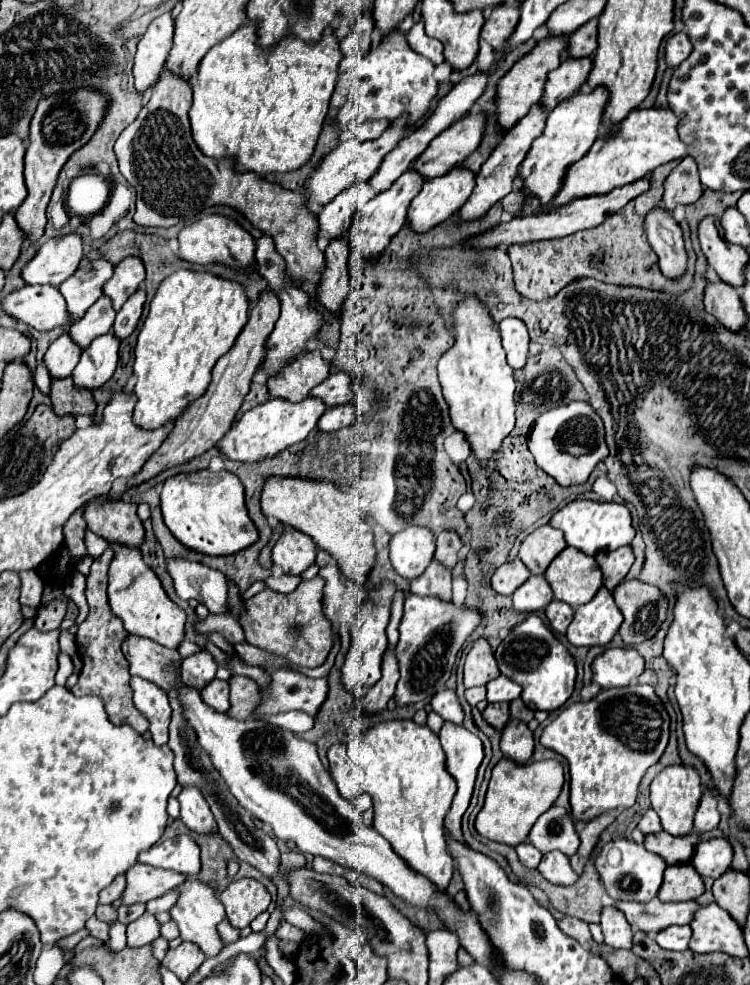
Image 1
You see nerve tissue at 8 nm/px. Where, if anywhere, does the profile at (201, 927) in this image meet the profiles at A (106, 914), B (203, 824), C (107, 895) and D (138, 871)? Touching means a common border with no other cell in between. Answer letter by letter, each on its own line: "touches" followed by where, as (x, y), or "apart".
A: apart
B: apart
C: apart
D: touches (181, 883)

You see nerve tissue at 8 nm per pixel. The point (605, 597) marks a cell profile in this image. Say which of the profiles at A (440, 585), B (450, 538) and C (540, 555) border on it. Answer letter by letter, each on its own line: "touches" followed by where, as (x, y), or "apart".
A: apart
B: apart
C: apart

